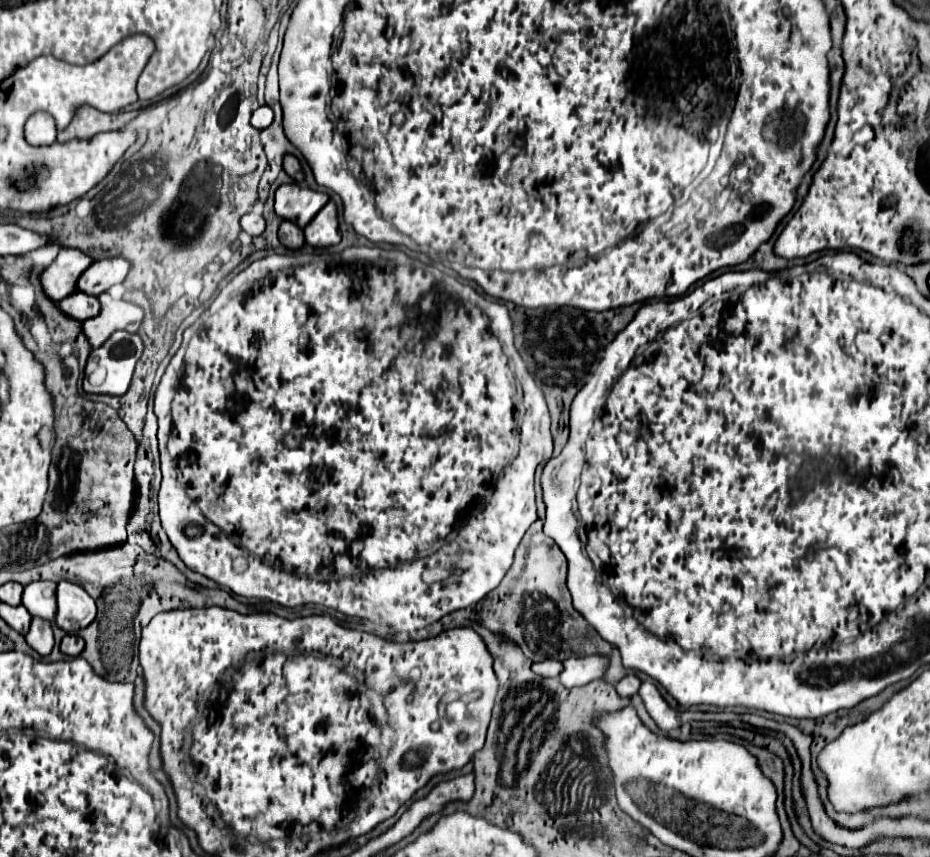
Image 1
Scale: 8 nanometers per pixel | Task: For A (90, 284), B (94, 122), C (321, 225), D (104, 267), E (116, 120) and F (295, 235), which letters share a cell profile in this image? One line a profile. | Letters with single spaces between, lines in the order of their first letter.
A D
B E
C
F

